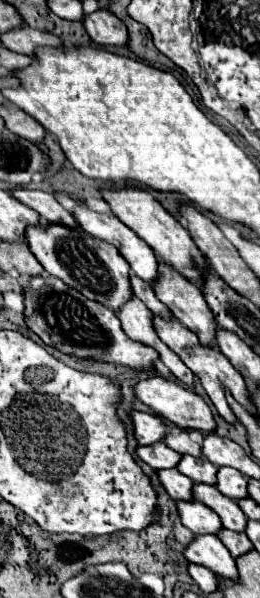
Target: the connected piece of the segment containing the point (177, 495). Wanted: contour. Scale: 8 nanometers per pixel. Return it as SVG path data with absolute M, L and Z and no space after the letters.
M177 468L173 470L159 470L159 480L161 484L165 486L165 490L171 494L173 500L187 500L187 502L193 502L193 480L189 480L187 476L183 476Z

